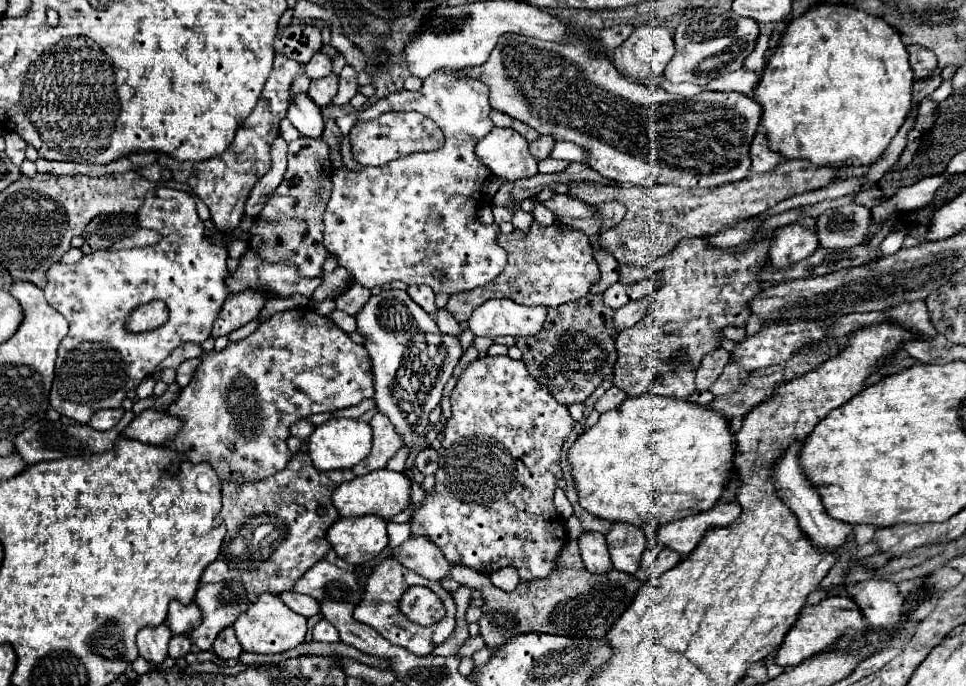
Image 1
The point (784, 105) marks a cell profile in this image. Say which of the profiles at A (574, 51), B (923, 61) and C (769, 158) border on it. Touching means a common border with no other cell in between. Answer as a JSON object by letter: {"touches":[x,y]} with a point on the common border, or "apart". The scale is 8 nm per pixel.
{"A":{"touches":[760,109]},"B":{"touches":[910,64]},"C":{"touches":[769,147]}}

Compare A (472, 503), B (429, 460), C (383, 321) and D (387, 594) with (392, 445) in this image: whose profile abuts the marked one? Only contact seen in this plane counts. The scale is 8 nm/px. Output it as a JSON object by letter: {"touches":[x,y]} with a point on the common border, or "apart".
{"A":"apart","B":"apart","C":{"touches":[391,424]},"D":"apart"}

